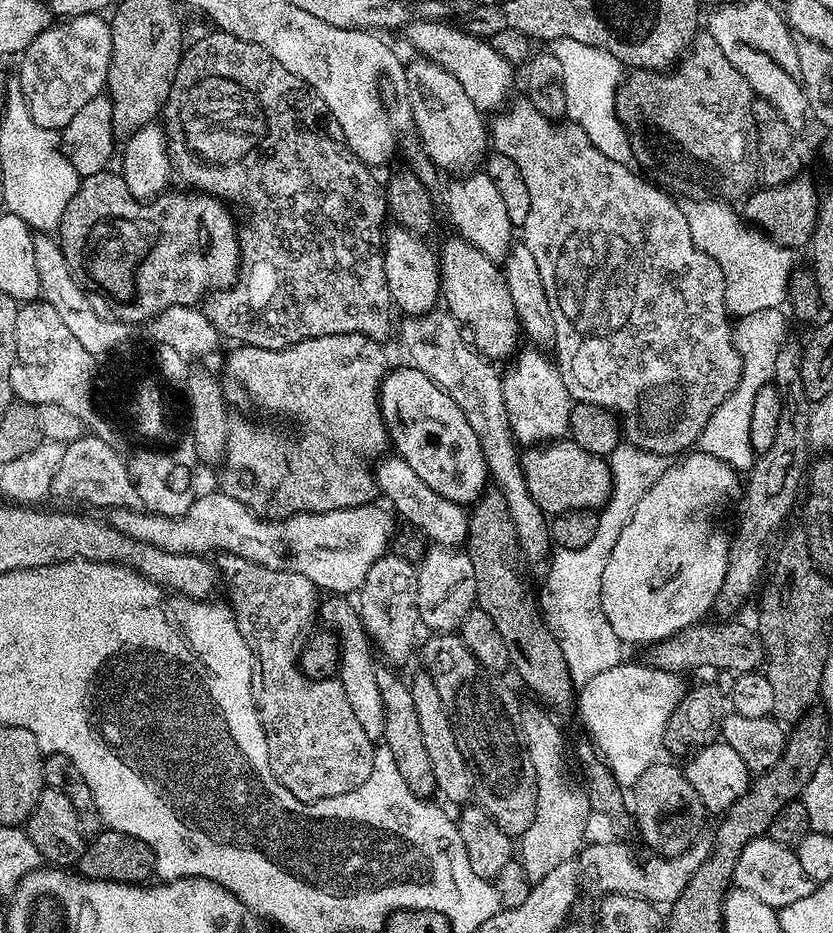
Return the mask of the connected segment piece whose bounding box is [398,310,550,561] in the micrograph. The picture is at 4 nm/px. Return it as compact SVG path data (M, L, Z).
M433 310L421 316L405 315L402 320L398 324L398 336L400 332L400 344L404 347L405 354L412 359L409 360L411 367L422 370L426 378L430 378L443 392L450 394L458 410L466 414L470 430L478 434L478 446L482 446L491 483L500 491L502 498L506 498L510 518L514 518L514 530L523 559L540 560L544 555L545 559L550 552L550 524L538 502L530 498L530 490L526 486L520 465L522 452L506 414L502 376L497 365L469 343L461 325L457 324L452 313L447 310Z

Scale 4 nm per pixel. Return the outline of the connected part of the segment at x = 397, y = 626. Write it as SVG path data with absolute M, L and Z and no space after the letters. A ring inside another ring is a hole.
M385 554L370 566L366 582L358 589L360 604L358 611L369 641L385 656L387 663L400 666L403 660L412 656L412 647L416 644L416 628L420 624L418 614L418 578L417 565L399 554Z

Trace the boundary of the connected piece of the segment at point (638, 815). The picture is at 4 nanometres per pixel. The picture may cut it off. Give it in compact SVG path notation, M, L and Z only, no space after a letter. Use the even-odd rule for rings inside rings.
M663 762L654 763L640 775L632 791L630 804L634 806L636 826L648 850L660 856L680 856L699 835L697 832L706 817L704 804L683 769Z

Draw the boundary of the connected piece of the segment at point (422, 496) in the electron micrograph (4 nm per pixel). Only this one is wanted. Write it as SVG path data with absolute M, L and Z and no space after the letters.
M385 455L377 464L380 464L374 468L377 489L401 517L404 515L408 519L411 527L436 546L460 546L467 541L468 512L461 505L450 502L450 498L442 498L438 490L430 490L430 486L426 486L426 482L422 482L422 478L418 478L418 474L414 474L414 470L410 470L408 463L400 456Z

